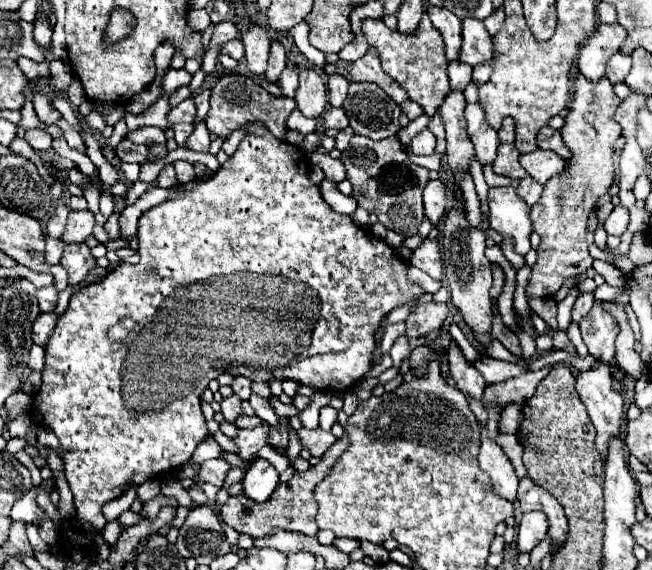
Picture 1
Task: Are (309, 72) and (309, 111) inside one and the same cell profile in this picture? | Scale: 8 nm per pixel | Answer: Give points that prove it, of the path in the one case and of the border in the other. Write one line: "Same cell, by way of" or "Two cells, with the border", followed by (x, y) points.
Same cell, by way of (309, 92)

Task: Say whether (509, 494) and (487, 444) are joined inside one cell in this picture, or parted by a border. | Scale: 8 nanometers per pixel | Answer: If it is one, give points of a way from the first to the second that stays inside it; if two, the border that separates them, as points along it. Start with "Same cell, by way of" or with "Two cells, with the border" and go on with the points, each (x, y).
Same cell, by way of (497, 469)

